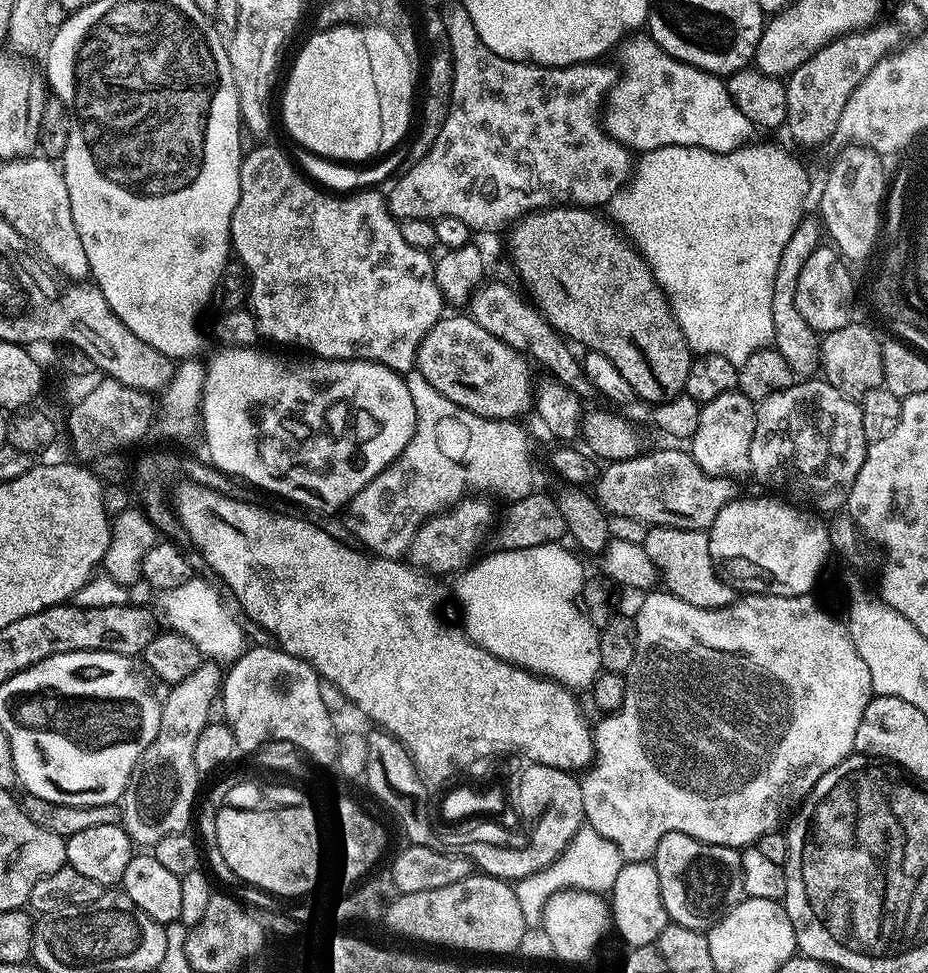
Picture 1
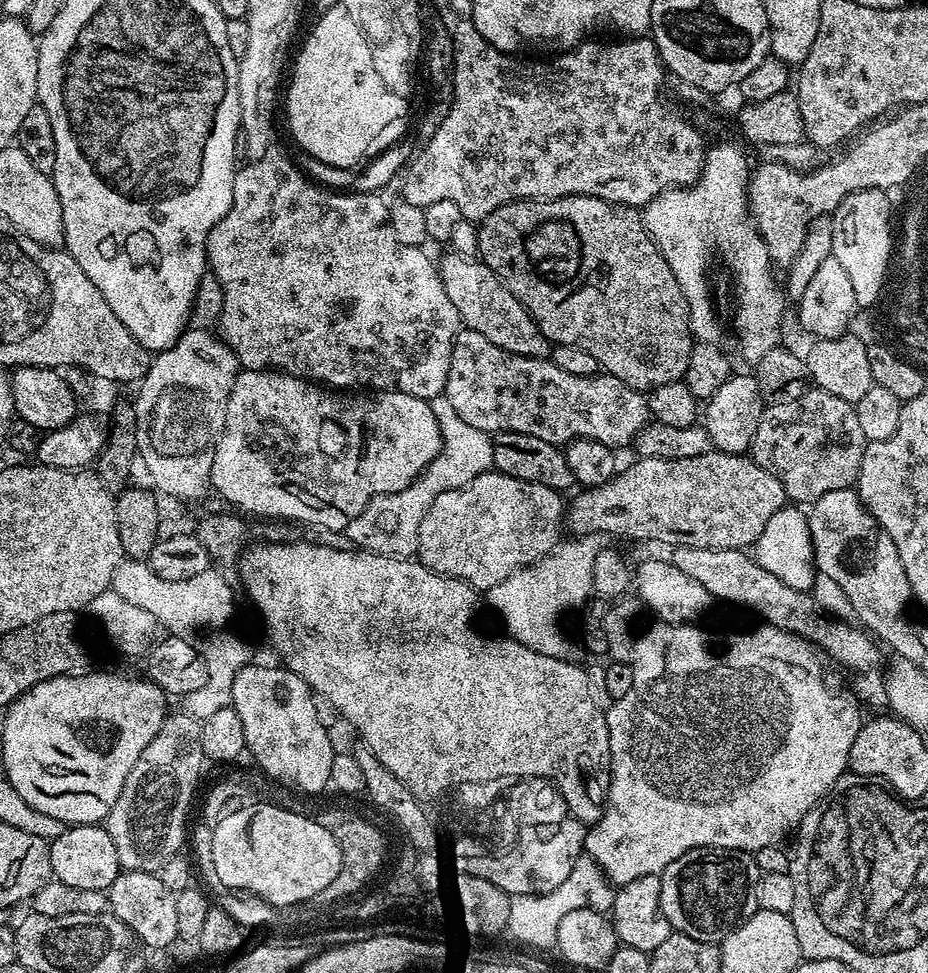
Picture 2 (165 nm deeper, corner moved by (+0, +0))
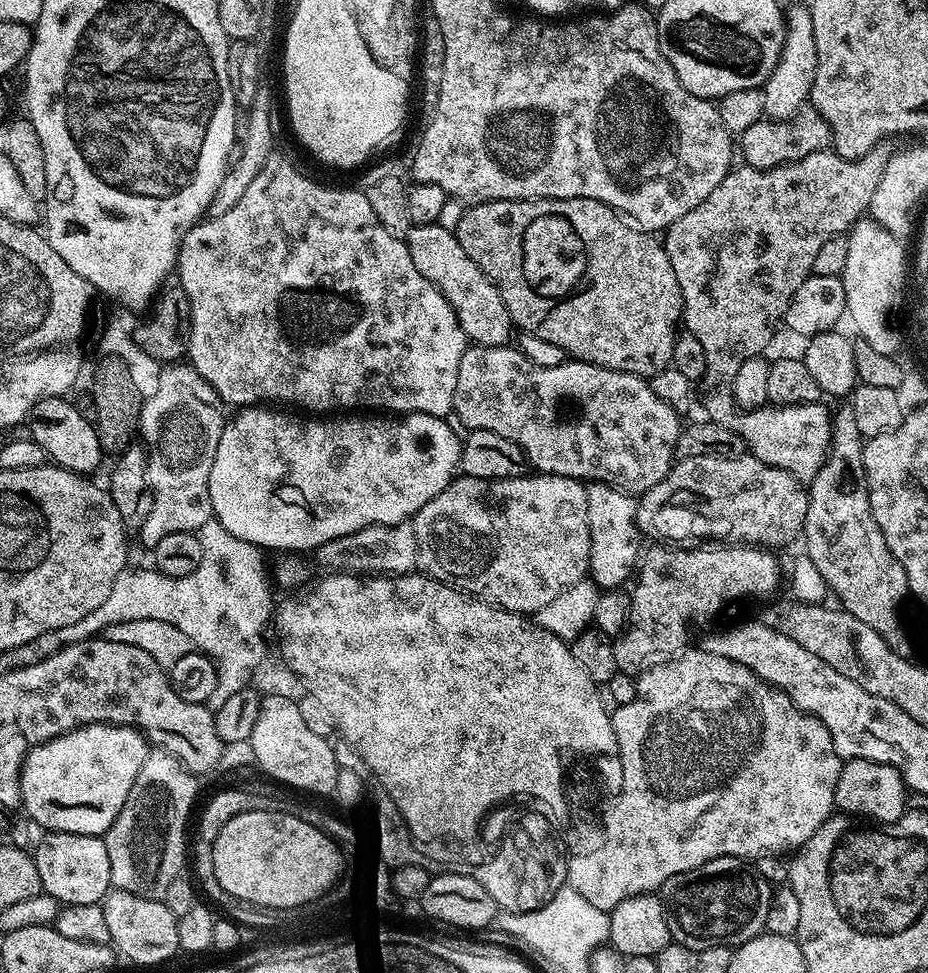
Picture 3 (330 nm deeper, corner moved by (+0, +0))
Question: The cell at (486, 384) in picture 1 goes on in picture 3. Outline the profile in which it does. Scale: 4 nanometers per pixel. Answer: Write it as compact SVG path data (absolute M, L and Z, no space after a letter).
M472 344L462 354L462 362L458 362L458 386L454 390L454 402L452 410L455 419L460 419L468 430L490 430L493 434L502 434L502 438L510 438L528 456L529 465L537 473L550 476L568 476L572 480L581 482L599 482L609 484L615 488L621 488L629 494L643 494L648 489L658 486L662 478L671 470L676 456L676 443L680 437L682 420L678 413L662 398L652 393L651 383L643 376L635 376L629 372L615 372L609 368L600 368L596 364L588 364L584 360L575 358L565 359L562 366L543 368L534 366L530 358L526 358L519 347L516 346L486 346L485 344Z

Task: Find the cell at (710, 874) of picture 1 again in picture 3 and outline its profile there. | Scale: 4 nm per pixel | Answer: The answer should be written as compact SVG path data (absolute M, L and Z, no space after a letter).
M719 856L689 872L674 874L659 889L668 929L675 943L701 952L707 948L737 949L764 932L774 888L747 859Z

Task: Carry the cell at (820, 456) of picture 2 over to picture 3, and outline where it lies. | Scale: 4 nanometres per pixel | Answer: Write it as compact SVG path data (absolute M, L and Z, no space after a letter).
M877 146L871 148L865 156L857 160L847 160L838 155L835 150L825 150L810 154L801 160L795 160L789 164L779 164L772 168L733 167L732 171L726 174L726 178L722 178L722 182L718 182L718 187L706 197L706 202L701 202L699 206L694 206L694 210L689 210L688 213L682 214L682 218L678 218L678 222L671 224L662 236L666 258L670 258L670 266L674 266L674 278L678 278L678 286L682 290L682 302L684 303L683 327L690 334L694 334L694 338L698 338L698 342L702 342L702 347L706 350L706 374L702 381L704 389L701 392L699 389L698 392L699 407L700 404L704 407L703 415L707 419L714 421L718 426L726 426L726 430L738 434L742 438L745 449L747 449L751 456L766 462L770 466L774 466L778 470L786 470L786 474L790 474L795 480L801 482L810 482L814 479L818 474L818 470L822 470L822 466L826 462L828 449L832 447L833 413L831 411L828 413L823 408L823 403L820 402L814 404L765 406L751 410L741 410L736 407L736 402L732 399L731 386L734 382L734 374L738 374L742 362L761 355L765 351L763 348L771 342L772 331L775 330L776 324L778 328L778 325L784 319L784 311L786 306L790 306L790 298L794 298L794 290L798 290L798 286L802 286L802 282L806 282L806 278L813 275L812 267L814 266L814 257L818 254L818 250L825 247L831 241L828 240L831 236L841 235L840 237L843 237L851 229L852 225L869 211L871 199L878 188L879 180L883 176L889 157L889 150L884 149L884 146Z

